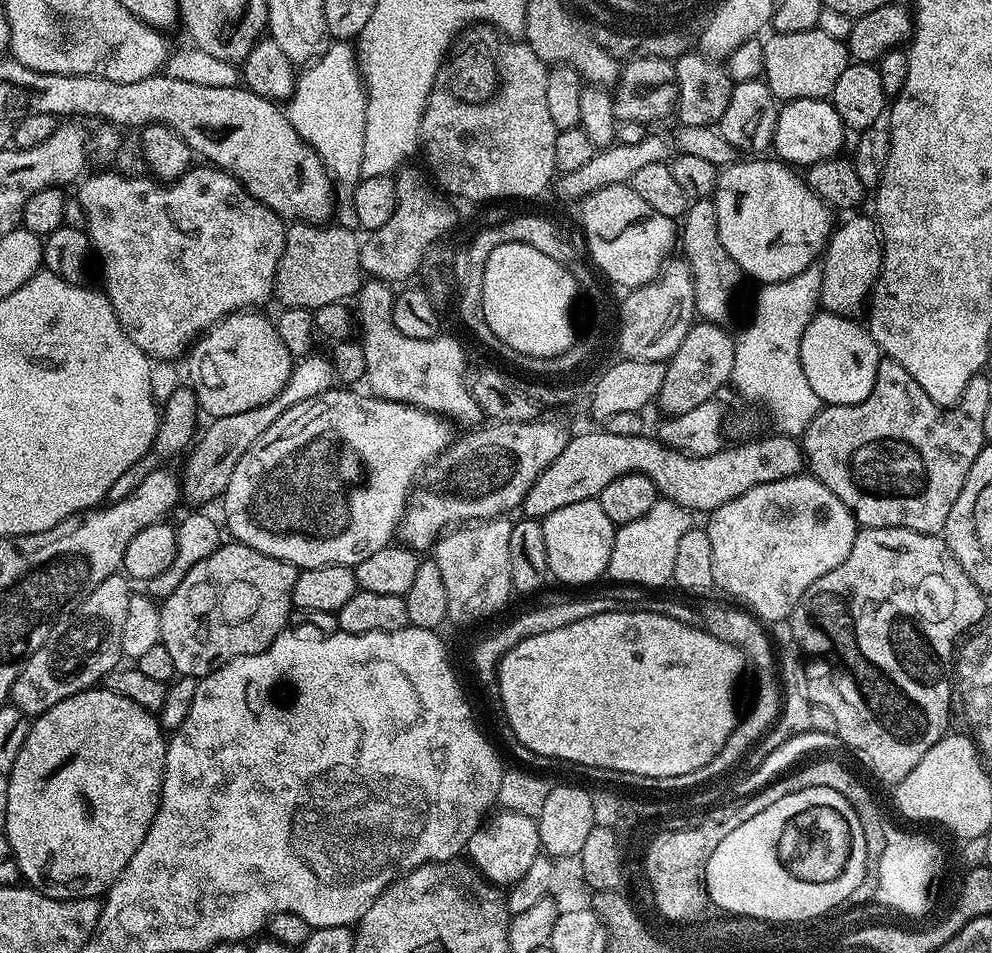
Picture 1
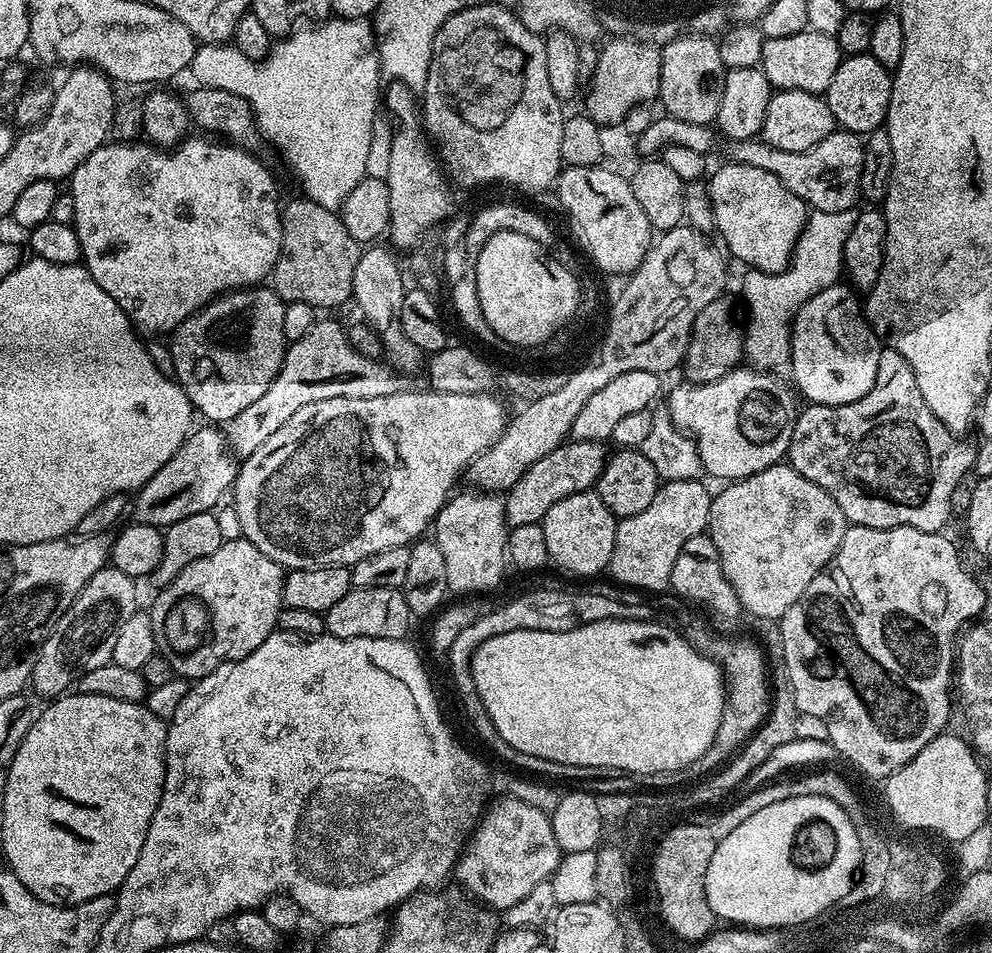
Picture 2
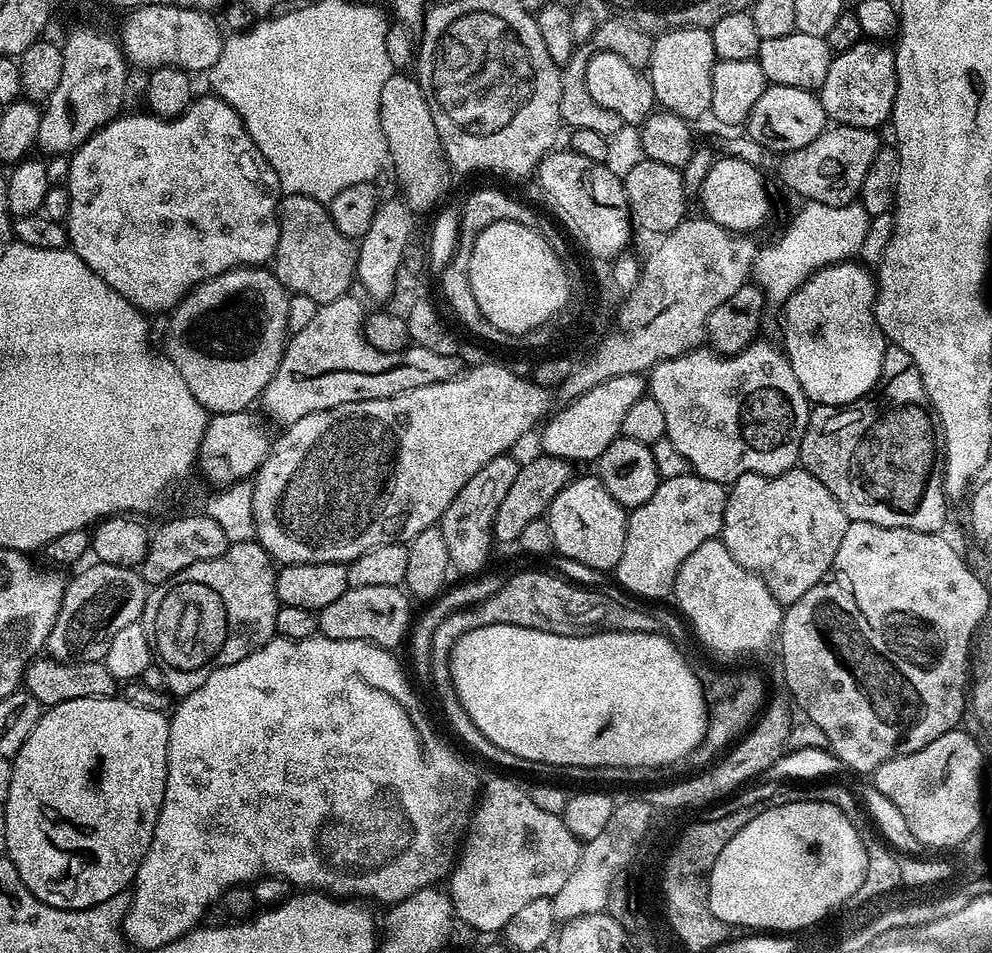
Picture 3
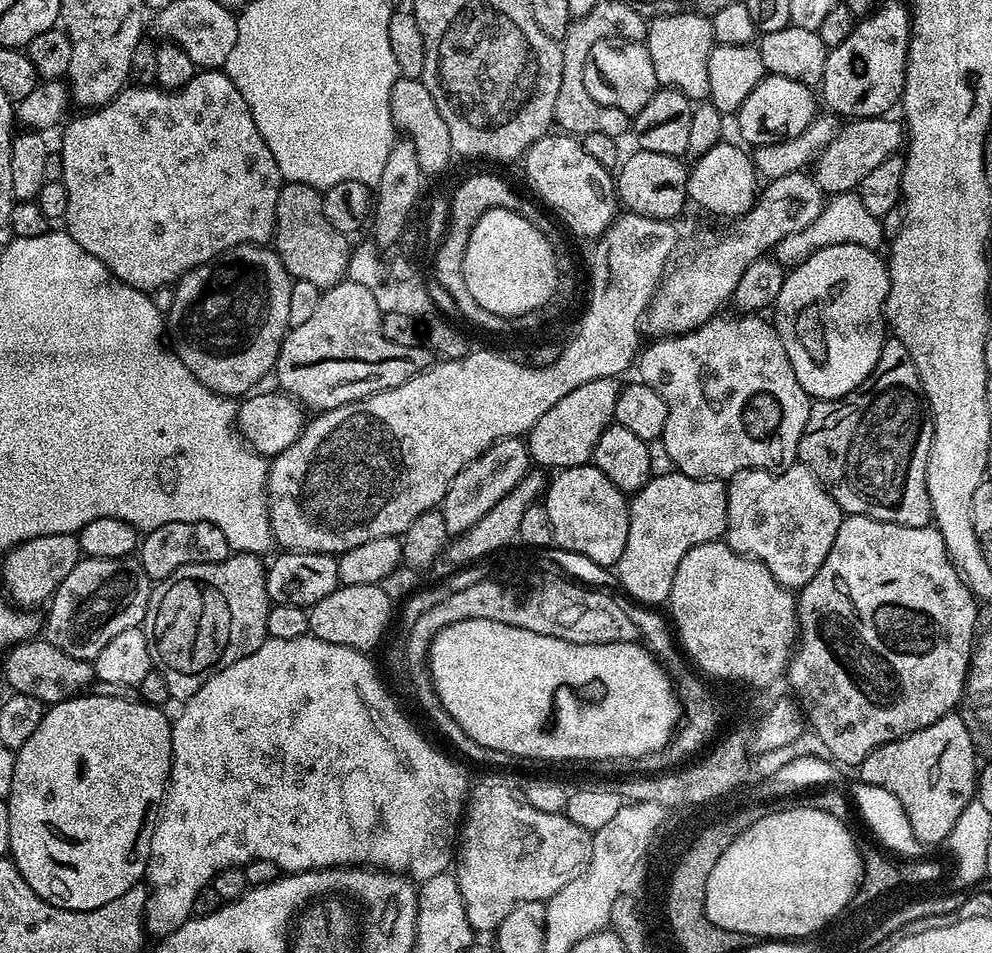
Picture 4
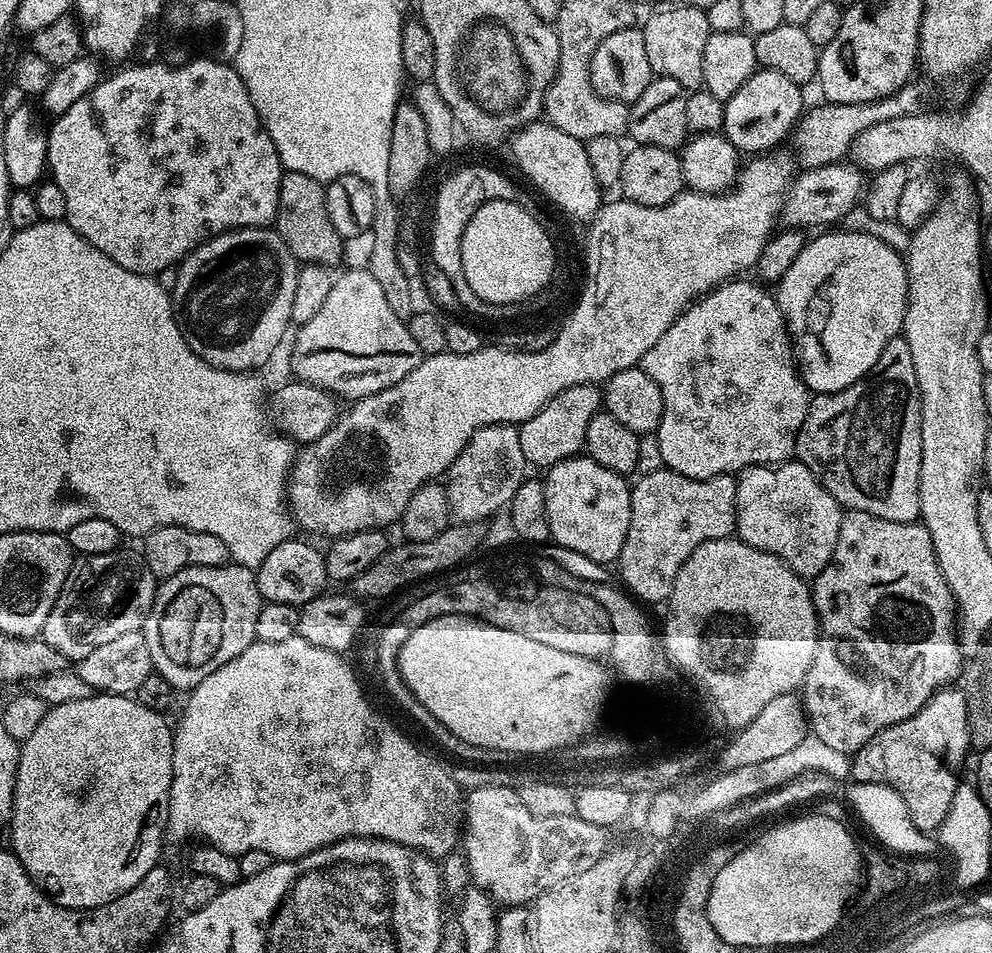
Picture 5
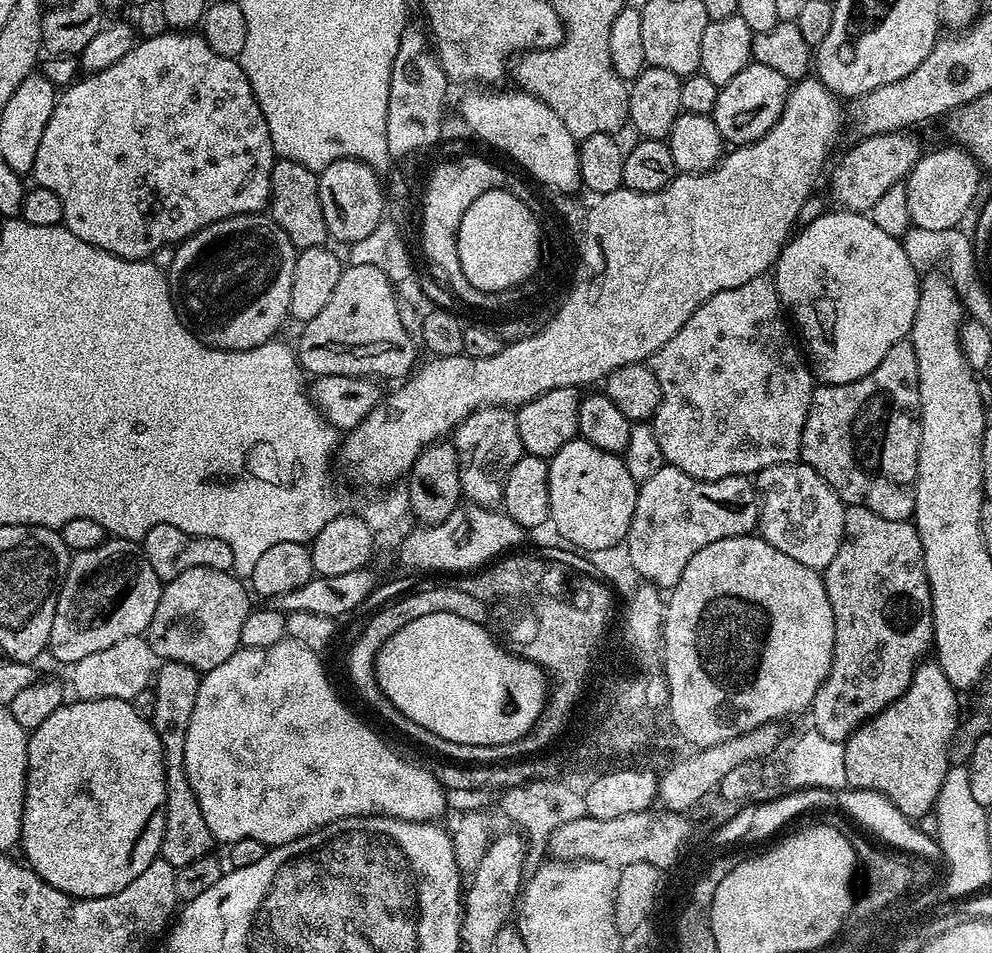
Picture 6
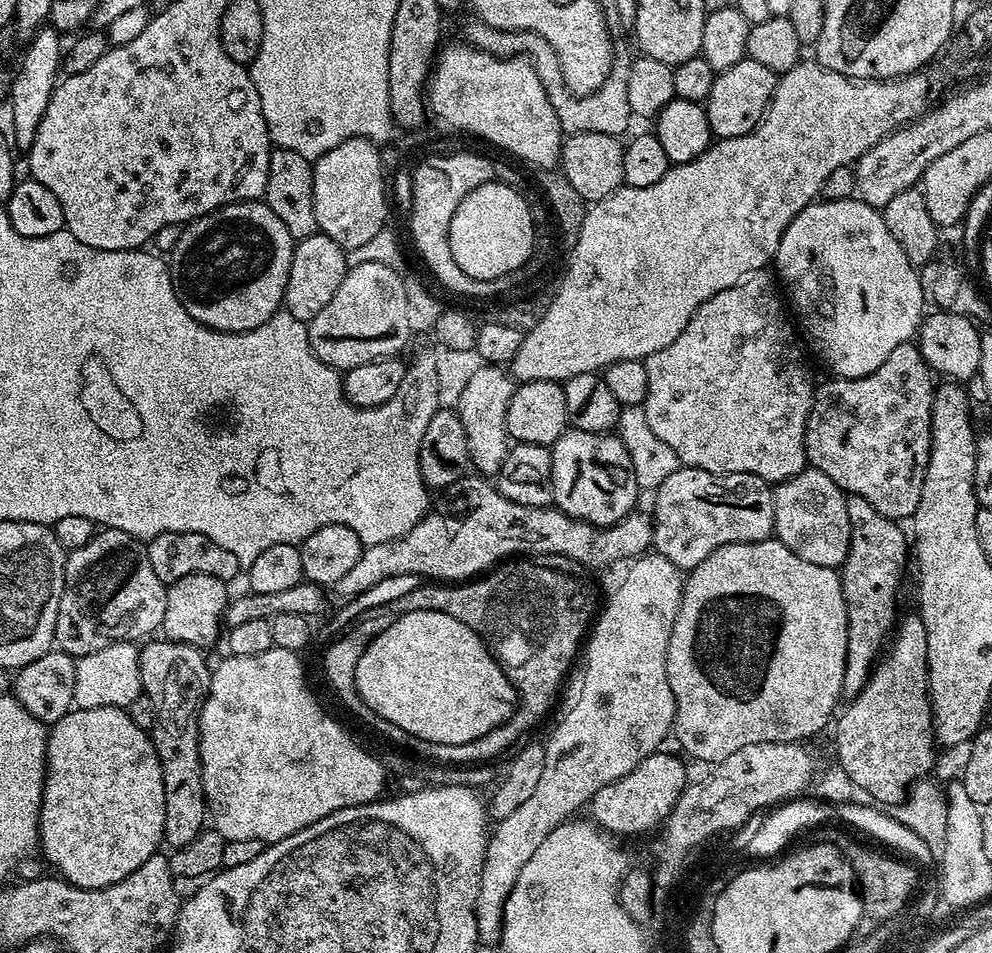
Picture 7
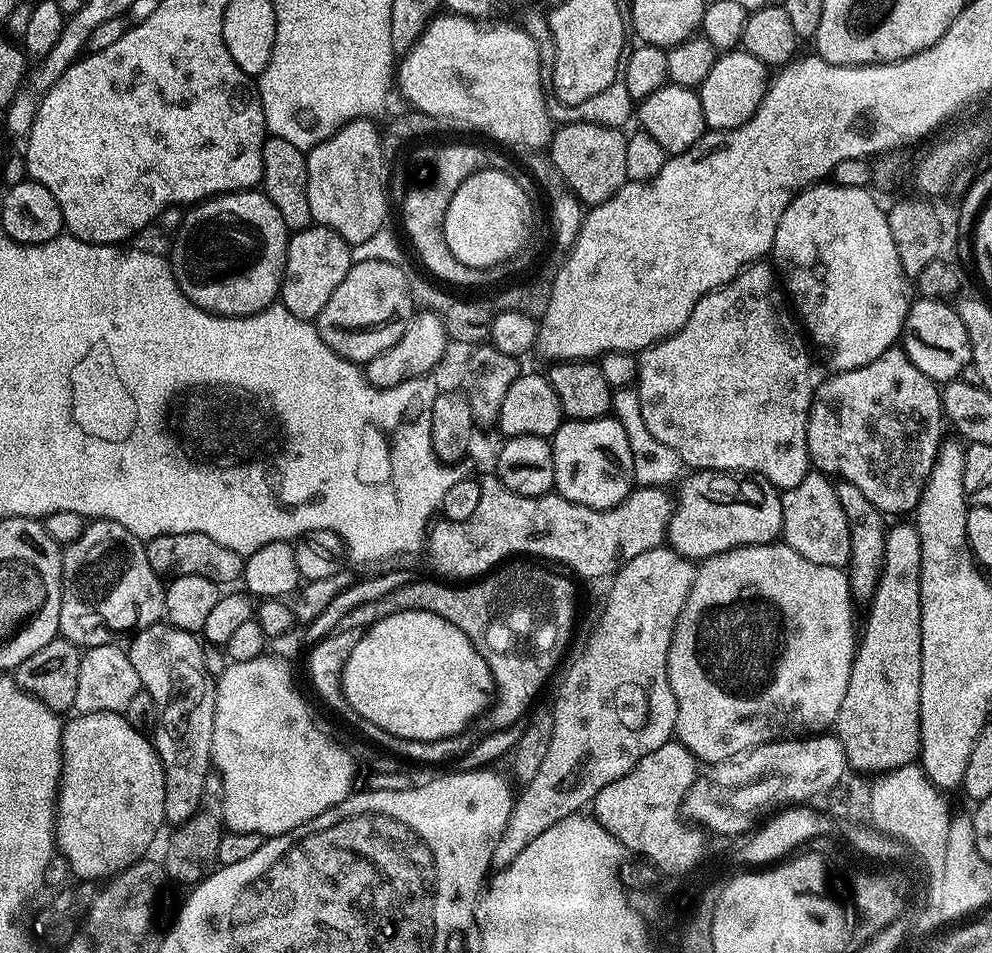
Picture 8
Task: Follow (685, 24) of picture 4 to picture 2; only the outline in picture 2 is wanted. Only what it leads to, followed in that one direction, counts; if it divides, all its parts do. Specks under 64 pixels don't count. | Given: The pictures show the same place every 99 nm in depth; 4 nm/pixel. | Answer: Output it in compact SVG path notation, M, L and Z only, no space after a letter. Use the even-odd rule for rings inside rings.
M693 34L690 36L677 36L674 42L670 42L662 49L660 53L662 58L662 78L660 79L660 95L658 97L658 104L661 104L663 111L667 115L673 116L674 118L682 118L682 122L698 122L699 124L711 125L716 119L718 114L718 105L722 103L722 90L726 86L726 69L722 62L722 54L720 53L720 45L713 37L705 36L703 34Z

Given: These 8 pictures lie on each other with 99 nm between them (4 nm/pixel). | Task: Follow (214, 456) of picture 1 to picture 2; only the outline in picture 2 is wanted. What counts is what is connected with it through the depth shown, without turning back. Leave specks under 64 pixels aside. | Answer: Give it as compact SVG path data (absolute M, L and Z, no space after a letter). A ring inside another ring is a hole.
M320 318L317 319L315 328L310 329L302 338L289 343L282 366L278 370L274 382L270 382L266 394L262 394L262 398L258 398L258 402L246 406L246 410L242 410L242 414L227 421L223 425L222 431L227 439L229 449L237 457L243 458L254 454L254 450L258 450L258 446L262 446L262 442L266 442L266 438L270 438L270 434L275 434L285 422L290 422L290 418L298 410L302 410L302 406L310 406L310 402L326 402L326 398L382 398L386 394L401 391L402 384L399 379L401 380L401 377L391 364L380 358L363 356L350 343L347 331L343 327L340 329L338 321Z

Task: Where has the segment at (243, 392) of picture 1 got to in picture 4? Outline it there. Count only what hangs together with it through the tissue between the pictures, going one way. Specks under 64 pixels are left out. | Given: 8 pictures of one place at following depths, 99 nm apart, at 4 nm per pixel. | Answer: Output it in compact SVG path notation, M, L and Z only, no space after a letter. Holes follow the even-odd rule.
M239 244L226 250L215 261L214 266L195 268L176 281L173 305L166 315L166 332L170 337L171 347L181 362L207 388L233 398L251 393L255 389L252 387L267 372L269 375L275 369L276 360L280 357L280 347L284 345L284 338L290 331L288 319L292 281L275 247Z

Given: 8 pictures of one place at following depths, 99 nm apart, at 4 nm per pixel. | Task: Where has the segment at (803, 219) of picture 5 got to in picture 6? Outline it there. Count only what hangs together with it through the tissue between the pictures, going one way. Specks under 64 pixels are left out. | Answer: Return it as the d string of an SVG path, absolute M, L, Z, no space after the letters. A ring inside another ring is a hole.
M883 132L877 136L865 136L855 141L856 145L841 158L832 172L832 192L830 196L836 200L846 212L871 213L874 202L890 190L890 186L901 183L921 158L922 148L912 134L904 132Z

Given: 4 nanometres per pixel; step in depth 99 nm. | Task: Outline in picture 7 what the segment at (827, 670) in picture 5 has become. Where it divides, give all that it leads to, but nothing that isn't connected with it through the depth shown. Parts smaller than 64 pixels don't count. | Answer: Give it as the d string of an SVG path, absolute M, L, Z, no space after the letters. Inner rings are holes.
M847 497L846 514L850 514L850 550L839 569L842 594L848 615L848 641L846 642L846 670L844 671L845 697L856 696L867 684L876 661L886 648L886 641L898 620L896 595L900 592L900 579L904 567L910 564L910 540L897 521L878 514L866 498Z

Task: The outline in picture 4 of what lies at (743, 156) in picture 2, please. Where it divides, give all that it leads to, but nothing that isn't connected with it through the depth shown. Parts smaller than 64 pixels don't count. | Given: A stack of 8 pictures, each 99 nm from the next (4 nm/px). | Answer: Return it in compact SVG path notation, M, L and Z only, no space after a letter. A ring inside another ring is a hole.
M882 116L856 118L837 131L836 136L820 151L814 161L814 179L821 192L839 194L859 189L862 178L870 170L874 170L874 166L901 151L906 132L899 119L892 119Z

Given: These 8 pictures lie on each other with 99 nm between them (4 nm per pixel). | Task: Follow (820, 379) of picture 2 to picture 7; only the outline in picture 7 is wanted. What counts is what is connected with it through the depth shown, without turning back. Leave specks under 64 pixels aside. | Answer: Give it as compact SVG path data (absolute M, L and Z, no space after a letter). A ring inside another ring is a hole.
M820 198L805 206L790 226L786 226L778 242L774 272L786 293L790 308L792 303L794 316L796 311L798 324L800 319L799 327L802 332L804 327L813 350L824 359L825 366L832 371L829 373L836 378L853 380L878 370L878 366L886 362L887 356L897 346L909 343L917 335L920 322L926 315L917 265L908 261L894 234L886 230L881 209L872 208L859 198Z

